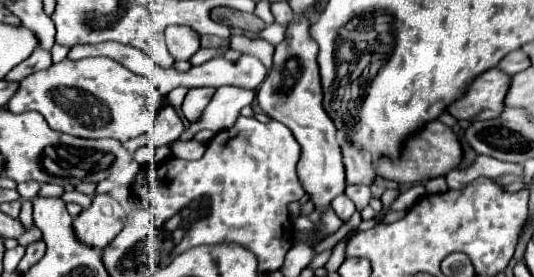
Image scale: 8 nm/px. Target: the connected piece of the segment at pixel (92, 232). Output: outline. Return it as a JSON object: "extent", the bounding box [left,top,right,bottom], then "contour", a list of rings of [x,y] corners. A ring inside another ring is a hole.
{"extent":[73,194,127,248],"contour":[[[97,194],[93,204],[73,220],[73,228],[81,242],[105,248],[121,232],[125,222],[127,214],[123,206],[109,194]]]}

